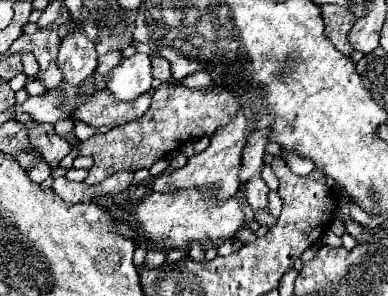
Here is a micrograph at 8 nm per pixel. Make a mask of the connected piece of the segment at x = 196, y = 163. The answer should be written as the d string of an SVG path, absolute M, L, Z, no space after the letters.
M240 109L236 113L236 117L228 125L220 127L212 135L212 141L210 141L210 145L208 145L208 149L204 153L192 155L182 169L176 169L172 173L162 173L160 177L152 179L154 183L150 185L150 189L152 191L160 191L160 193L170 193L170 191L176 191L176 189L202 187L202 189L214 193L216 197L232 197L238 191L238 187L240 187L238 173L240 173L242 149L244 149L248 137L252 135L252 131L254 131L254 125L256 125L254 121L244 117L244 109Z

